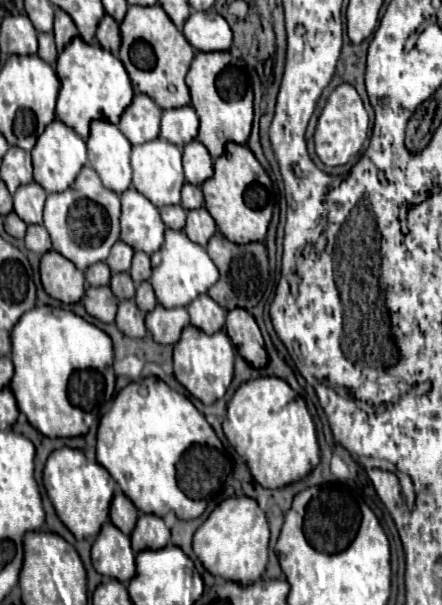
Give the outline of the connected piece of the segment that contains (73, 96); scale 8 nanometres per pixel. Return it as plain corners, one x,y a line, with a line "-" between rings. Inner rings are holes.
76,36
76,40
72,40
72,44
60,52
56,60
56,74
62,82
56,116
72,130
76,130
82,138
88,138
88,126
92,120
108,120
118,124
120,114
126,110
134,96
128,72
120,60
112,52
100,48
100,44
88,44
80,40
80,36

